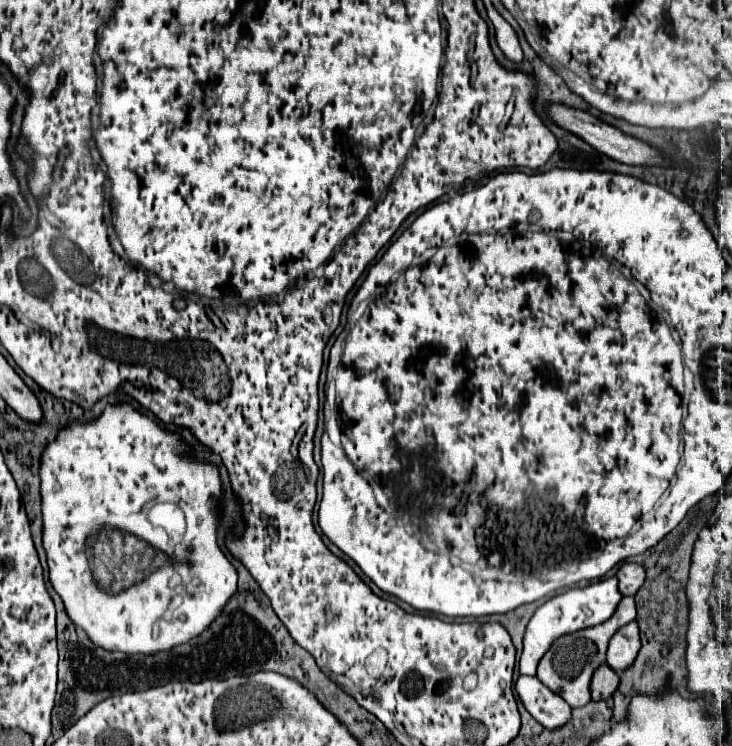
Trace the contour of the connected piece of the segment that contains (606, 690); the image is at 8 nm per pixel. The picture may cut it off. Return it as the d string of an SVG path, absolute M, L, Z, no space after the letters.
M602 663L594 675L592 675L592 683L590 683L590 693L592 693L592 699L594 701L600 701L600 699L606 699L610 697L610 693L614 693L614 689L618 687L618 675L606 665Z

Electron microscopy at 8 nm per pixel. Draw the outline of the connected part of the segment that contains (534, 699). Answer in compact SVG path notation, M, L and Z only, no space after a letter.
M520 675L516 681L516 691L526 711L546 729L556 729L570 719L570 705L546 685L538 681L538 677Z

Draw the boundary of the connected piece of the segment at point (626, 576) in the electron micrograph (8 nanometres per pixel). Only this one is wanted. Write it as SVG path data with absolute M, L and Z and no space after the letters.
M624 563L624 565L618 569L616 577L618 577L618 589L620 589L620 593L622 593L622 595L634 595L634 593L640 589L640 585L644 583L646 573L644 573L642 565Z

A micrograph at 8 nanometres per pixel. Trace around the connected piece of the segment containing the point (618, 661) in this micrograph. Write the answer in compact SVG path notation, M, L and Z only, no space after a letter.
M636 621L620 627L614 637L610 639L608 651L606 651L606 663L616 671L622 673L626 667L632 665L634 657L640 649L640 637L638 637L638 625Z

